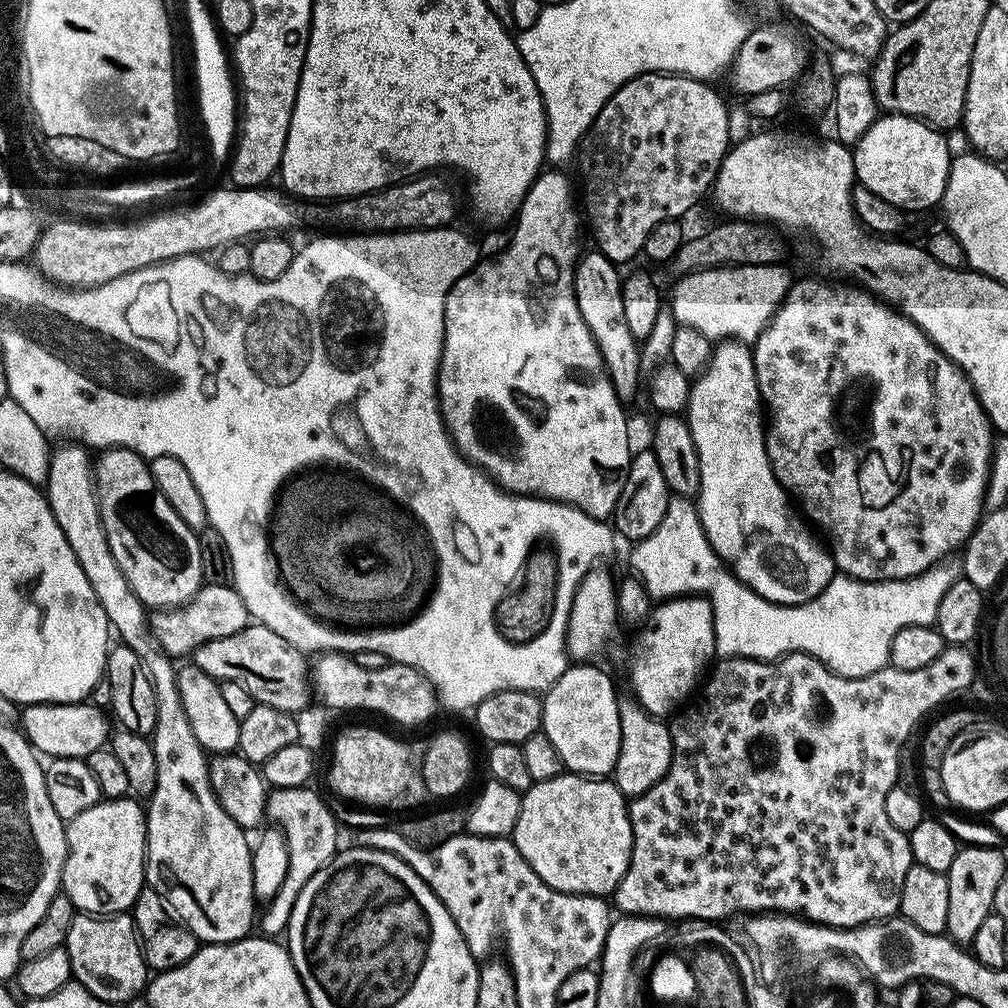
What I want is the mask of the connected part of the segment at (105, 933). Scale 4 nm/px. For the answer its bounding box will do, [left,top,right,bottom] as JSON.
[66,914,150,1006]

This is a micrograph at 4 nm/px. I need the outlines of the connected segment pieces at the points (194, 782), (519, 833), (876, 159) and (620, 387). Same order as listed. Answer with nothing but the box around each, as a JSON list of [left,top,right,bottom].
[[46,442,258,944],[510,774,632,897],[852,114,953,213],[573,250,642,402]]

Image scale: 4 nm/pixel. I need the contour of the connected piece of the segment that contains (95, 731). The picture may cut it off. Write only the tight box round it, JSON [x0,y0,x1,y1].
[22,702,109,758]

